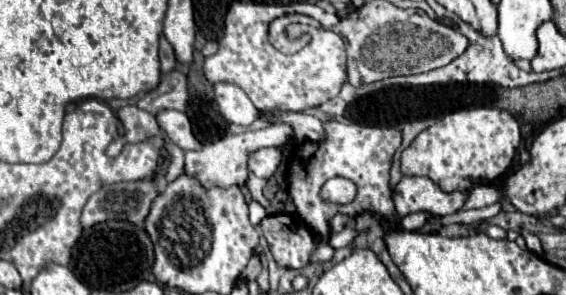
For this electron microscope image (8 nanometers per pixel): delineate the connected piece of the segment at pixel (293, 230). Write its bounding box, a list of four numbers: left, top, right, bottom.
[260,213,352,269]

